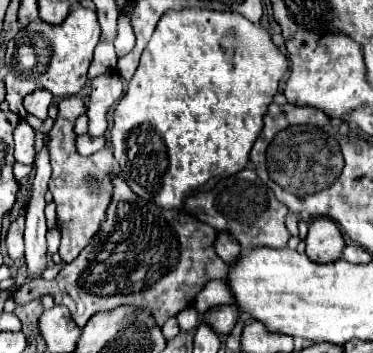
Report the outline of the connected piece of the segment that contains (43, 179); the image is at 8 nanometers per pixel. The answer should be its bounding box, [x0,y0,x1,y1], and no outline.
[26,147,50,279]

